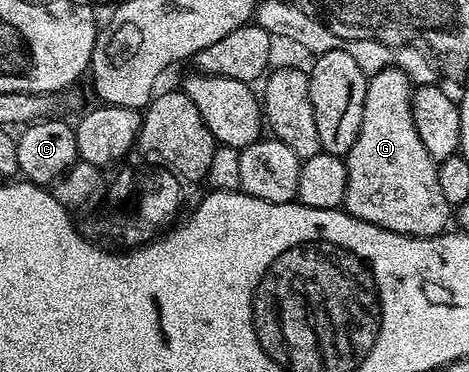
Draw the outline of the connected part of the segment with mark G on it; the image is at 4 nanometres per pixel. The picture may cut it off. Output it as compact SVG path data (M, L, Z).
M384 69L368 77L366 99L362 107L362 127L354 147L346 154L348 178L343 208L350 215L366 223L374 223L386 231L402 233L405 237L436 237L449 228L448 216L453 216L453 206L446 203L442 186L438 184L438 162L426 151L426 143L418 139L414 127L412 95L414 86L408 76L397 69Z

